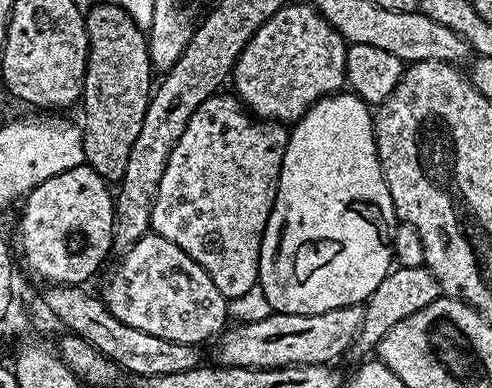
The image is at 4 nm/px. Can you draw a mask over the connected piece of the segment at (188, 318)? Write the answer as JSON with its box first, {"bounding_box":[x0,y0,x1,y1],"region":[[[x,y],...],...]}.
{"bounding_box":[103,233,229,346],"region":[[[147,233],[120,258],[121,263],[114,268],[103,293],[105,309],[113,313],[115,320],[123,320],[123,324],[131,324],[131,328],[139,328],[139,332],[151,332],[151,336],[160,336],[162,340],[175,340],[192,346],[205,344],[209,337],[212,339],[226,329],[229,318],[227,299],[221,295],[219,288],[215,288],[215,280],[211,280],[209,273],[195,264],[187,252],[171,244],[171,240]]]}

